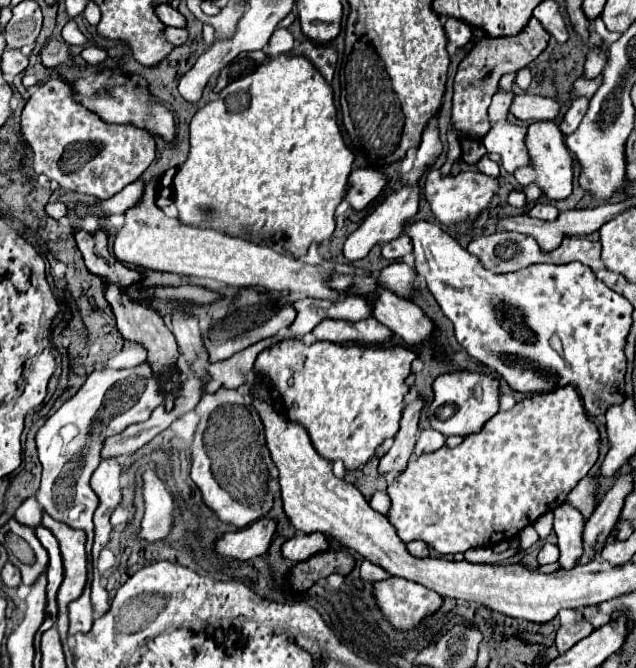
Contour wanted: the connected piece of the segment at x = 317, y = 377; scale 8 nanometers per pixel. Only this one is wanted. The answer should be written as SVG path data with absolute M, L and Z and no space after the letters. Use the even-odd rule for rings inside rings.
M287 338L259 354L255 362L255 374L263 376L269 382L269 386L279 392L289 420L299 422L307 428L317 452L323 458L343 460L345 468L353 470L365 464L385 438L397 434L401 412L405 408L405 396L409 394L407 378L411 374L411 364L415 358L417 352L405 346L339 346L321 340L305 344L301 338Z

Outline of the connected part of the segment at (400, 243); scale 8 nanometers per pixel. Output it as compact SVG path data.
M405 234L383 244L383 256L389 260L399 260L399 258L405 258L409 254L411 254L411 238L407 238Z

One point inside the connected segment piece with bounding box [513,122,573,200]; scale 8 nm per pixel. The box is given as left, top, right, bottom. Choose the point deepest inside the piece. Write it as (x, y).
(555, 174)

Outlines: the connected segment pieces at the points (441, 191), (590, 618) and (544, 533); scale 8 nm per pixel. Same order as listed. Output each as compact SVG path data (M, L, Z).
M431 170L425 182L425 198L431 204L431 210L435 218L457 232L465 232L469 226L469 220L475 218L495 196L497 190L497 178L485 176L481 172L459 172L457 176L441 176L439 170Z
M587 606L583 610L583 614L585 614L585 620L593 624L593 628L599 628L599 626L603 626L603 624L607 624L611 620L609 614L603 614L599 608L593 608L593 606Z
M547 512L543 518L539 518L539 522L535 522L535 530L539 532L541 538L547 538L549 532L553 530L553 512Z

